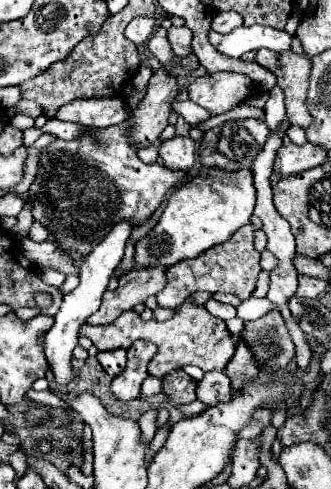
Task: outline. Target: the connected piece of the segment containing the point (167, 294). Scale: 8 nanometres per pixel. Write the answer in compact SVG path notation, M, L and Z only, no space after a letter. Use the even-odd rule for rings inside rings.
M251 224L241 226L225 244L213 246L211 250L207 250L205 254L193 258L193 260L183 260L175 266L171 266L165 276L167 276L167 284L165 288L157 294L157 302L159 306L165 308L179 308L193 292L231 292L235 296L239 296L241 300L247 300L251 296L251 292L255 290L255 282L257 276L261 272L261 254L253 248L253 232L255 228Z

